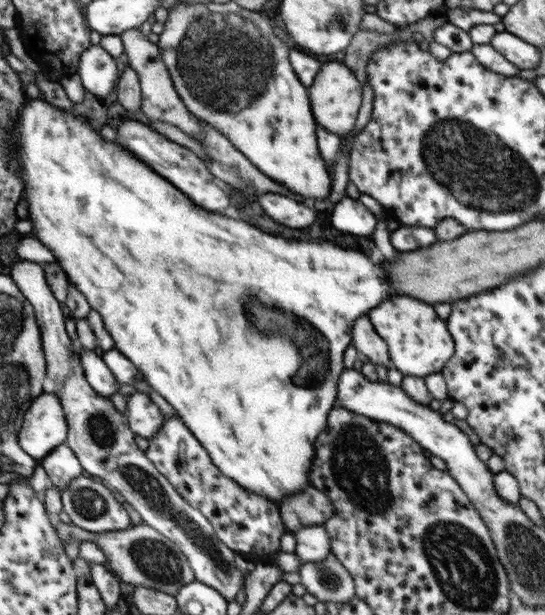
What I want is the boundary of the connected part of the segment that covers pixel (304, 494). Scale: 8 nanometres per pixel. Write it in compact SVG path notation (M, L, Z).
M311 485L290 493L279 503L282 522L294 535L304 527L323 526L336 512L334 506L322 491Z

